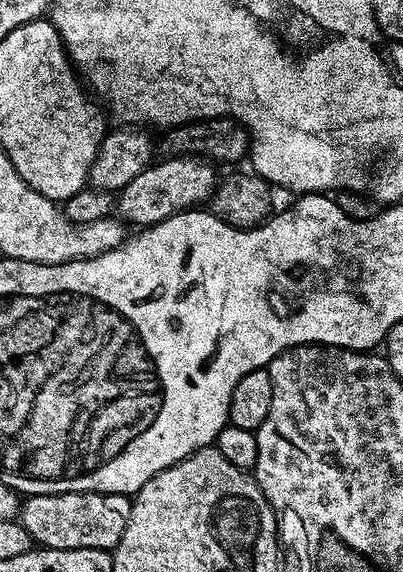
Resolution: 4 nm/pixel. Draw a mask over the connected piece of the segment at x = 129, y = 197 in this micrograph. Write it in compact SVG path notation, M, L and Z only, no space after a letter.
M166 156L161 160L155 161L147 170L140 172L140 176L132 180L132 184L117 191L116 214L123 223L131 227L134 225L134 228L154 226L174 214L201 207L214 197L220 175L214 171L217 169L207 159Z

